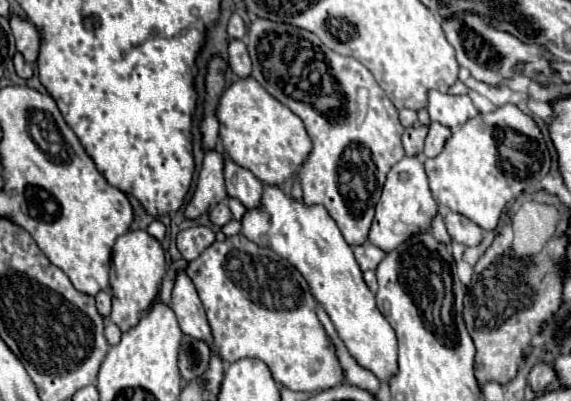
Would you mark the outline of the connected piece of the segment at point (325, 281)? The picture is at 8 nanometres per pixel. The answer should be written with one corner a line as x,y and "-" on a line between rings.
264,185
262,203
246,209
242,217
242,233
258,247
272,247
274,253
288,259
306,279
310,293
332,319
340,339
350,355
382,383
388,383
396,373
394,329
376,307
374,293
366,287
362,271
354,259
352,247
344,241
338,225
322,205
304,205
292,199
276,185

